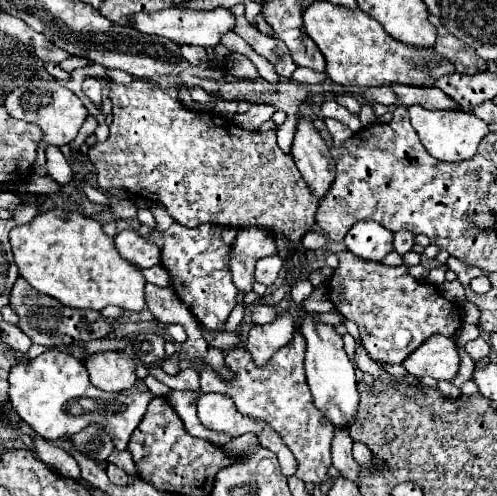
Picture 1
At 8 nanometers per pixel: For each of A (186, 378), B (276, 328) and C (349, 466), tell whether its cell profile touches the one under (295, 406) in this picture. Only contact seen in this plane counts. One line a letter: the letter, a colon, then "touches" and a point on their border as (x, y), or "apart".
A: touches (199, 380)
B: touches (270, 356)
C: touches (330, 446)

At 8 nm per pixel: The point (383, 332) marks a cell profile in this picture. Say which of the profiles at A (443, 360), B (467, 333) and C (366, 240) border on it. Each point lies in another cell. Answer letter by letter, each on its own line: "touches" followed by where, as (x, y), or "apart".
A: touches (422, 343)
B: touches (457, 331)
C: touches (361, 257)

